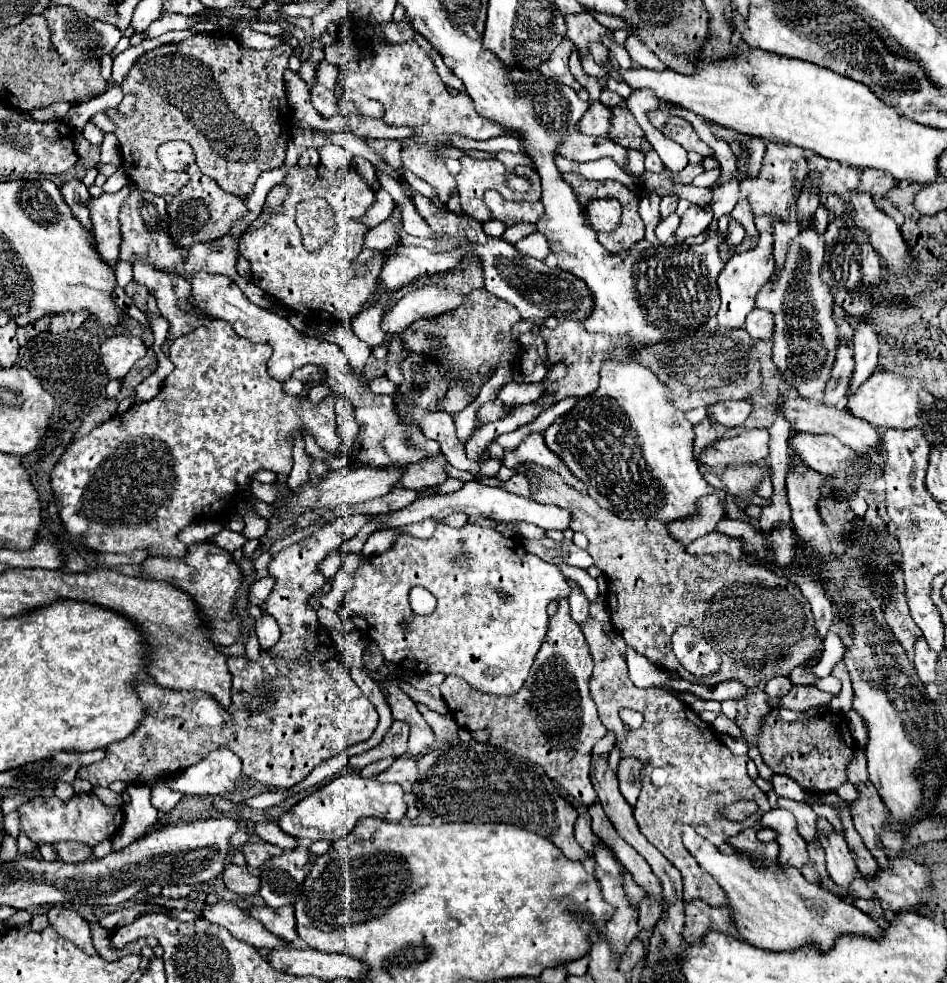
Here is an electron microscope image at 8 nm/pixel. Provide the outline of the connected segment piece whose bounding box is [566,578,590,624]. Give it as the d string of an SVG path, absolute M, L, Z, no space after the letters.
M566 578L566 581L568 581L568 585L572 589L568 596L571 617L578 624L581 624L589 616L590 603L580 589L580 586L574 580Z

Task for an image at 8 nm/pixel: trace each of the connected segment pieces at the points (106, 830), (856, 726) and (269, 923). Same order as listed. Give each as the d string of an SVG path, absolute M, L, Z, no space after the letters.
M80 793L68 801L62 801L58 797L48 797L48 799L34 797L24 805L20 805L18 813L20 813L20 831L36 845L76 841L94 847L100 841L114 837L122 825L122 811L106 807L94 793Z
M850 709L848 715L846 715L846 719L848 719L850 733L852 733L852 737L856 739L858 747L864 749L866 743L868 743L868 727L866 727L866 721L856 713L856 709Z
M286 905L280 909L272 909L272 907L252 907L248 909L248 913L258 919L268 931L272 931L274 935L296 943L300 937L296 935L296 915L294 915L294 907Z

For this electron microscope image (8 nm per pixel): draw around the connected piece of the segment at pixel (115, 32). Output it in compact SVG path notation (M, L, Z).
M50 5L44 11L44 17L48 19L48 27L52 33L52 43L58 51L58 55L62 59L102 59L104 55L108 55L114 45L124 37L116 25L108 25L102 21L96 21L88 15L80 15L76 11L72 11L72 7L60 7L60 5Z

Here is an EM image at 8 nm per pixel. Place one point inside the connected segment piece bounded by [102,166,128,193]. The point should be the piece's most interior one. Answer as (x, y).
(114, 183)

